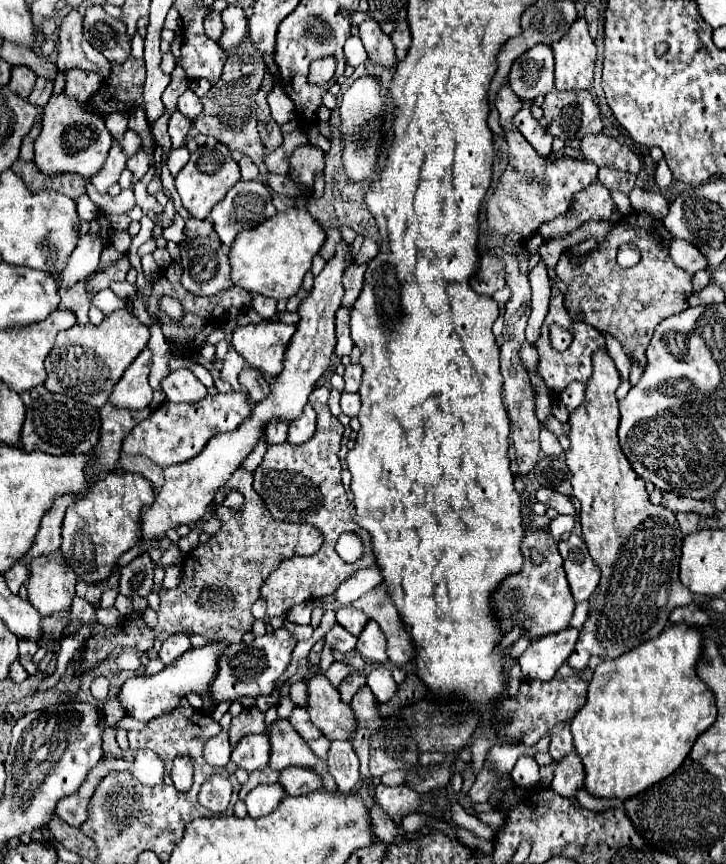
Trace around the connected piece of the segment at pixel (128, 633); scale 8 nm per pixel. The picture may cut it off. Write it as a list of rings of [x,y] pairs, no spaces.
[[[239,467],[227,485],[223,485],[215,499],[217,505],[225,501],[231,489],[245,493],[245,511],[229,511],[229,507],[217,509],[217,517],[221,519],[221,531],[215,533],[205,545],[193,549],[183,563],[183,579],[175,589],[159,591],[159,609],[155,627],[147,627],[145,621],[133,621],[129,617],[121,619],[117,625],[101,625],[95,617],[95,609],[81,597],[75,597],[71,603],[71,617],[65,621],[61,617],[43,617],[41,619],[41,647],[49,653],[55,653],[53,641],[61,639],[69,629],[73,619],[81,621],[81,627],[87,625],[91,635],[85,639],[85,655],[79,665],[73,669],[73,677],[81,677],[93,671],[99,663],[103,663],[115,647],[133,647],[139,651],[153,649],[155,639],[165,641],[169,635],[185,633],[185,635],[203,635],[211,641],[239,643],[241,637],[251,631],[253,615],[251,607],[259,599],[259,589],[265,583],[267,575],[287,557],[297,555],[315,555],[323,545],[323,533],[309,523],[287,523],[277,521],[263,507],[261,497],[251,487],[253,475],[251,471]]]

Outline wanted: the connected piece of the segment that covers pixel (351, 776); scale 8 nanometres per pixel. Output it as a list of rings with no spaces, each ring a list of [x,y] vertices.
[[[333,741],[327,757],[329,773],[337,781],[343,793],[355,789],[359,783],[359,759],[351,747],[351,741]]]

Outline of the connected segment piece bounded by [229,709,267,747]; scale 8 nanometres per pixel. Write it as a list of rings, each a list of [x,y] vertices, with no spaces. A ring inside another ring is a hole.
[[[251,709],[249,715],[239,715],[239,717],[233,717],[231,721],[231,729],[229,729],[229,739],[231,739],[231,745],[235,747],[245,735],[251,735],[251,733],[263,733],[267,727],[265,727],[265,721],[263,721],[263,713],[259,709]]]

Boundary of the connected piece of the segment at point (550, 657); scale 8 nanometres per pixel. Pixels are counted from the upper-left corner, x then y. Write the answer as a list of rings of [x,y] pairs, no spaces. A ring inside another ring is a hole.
[[[569,627],[569,629],[563,629],[561,633],[553,633],[533,641],[529,649],[525,649],[525,653],[519,657],[523,677],[549,681],[555,675],[555,671],[573,653],[577,637],[579,637],[579,631]]]

